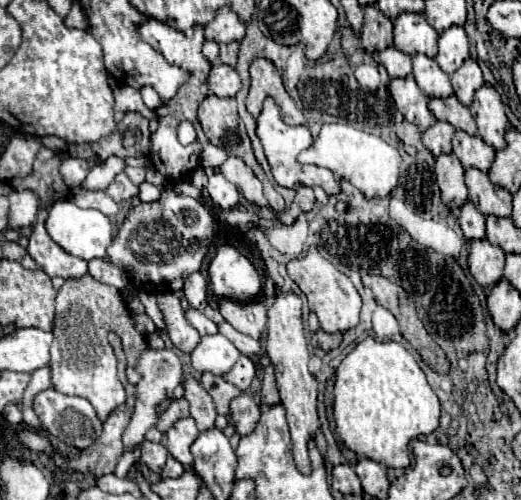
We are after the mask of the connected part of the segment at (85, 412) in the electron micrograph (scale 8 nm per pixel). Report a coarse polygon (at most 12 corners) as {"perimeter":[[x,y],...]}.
{"perimeter":[[55,389],[35,397],[51,435],[87,449],[101,421],[83,397]]}

